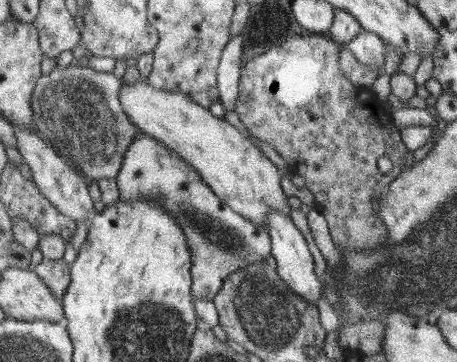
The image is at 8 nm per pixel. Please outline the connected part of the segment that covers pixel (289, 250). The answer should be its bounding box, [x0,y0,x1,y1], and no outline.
[265,211,320,304]

